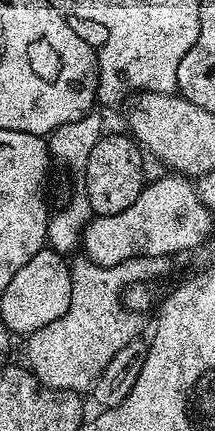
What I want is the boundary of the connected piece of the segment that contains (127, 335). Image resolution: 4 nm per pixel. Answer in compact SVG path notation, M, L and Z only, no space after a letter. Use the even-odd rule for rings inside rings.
M84 257L73 261L70 273L70 301L69 308L61 319L49 323L49 327L41 327L41 330L32 333L26 338L27 361L32 373L39 378L39 382L51 389L67 389L71 393L82 394L83 389L90 390L101 371L109 367L113 355L121 351L130 341L136 340L139 334L140 314L134 313L126 304L121 301L121 293L124 293L134 284L150 282L149 279L157 279L163 276L169 269L170 262L163 257L136 257L127 260L125 263L115 264L111 268L103 268L99 264Z

